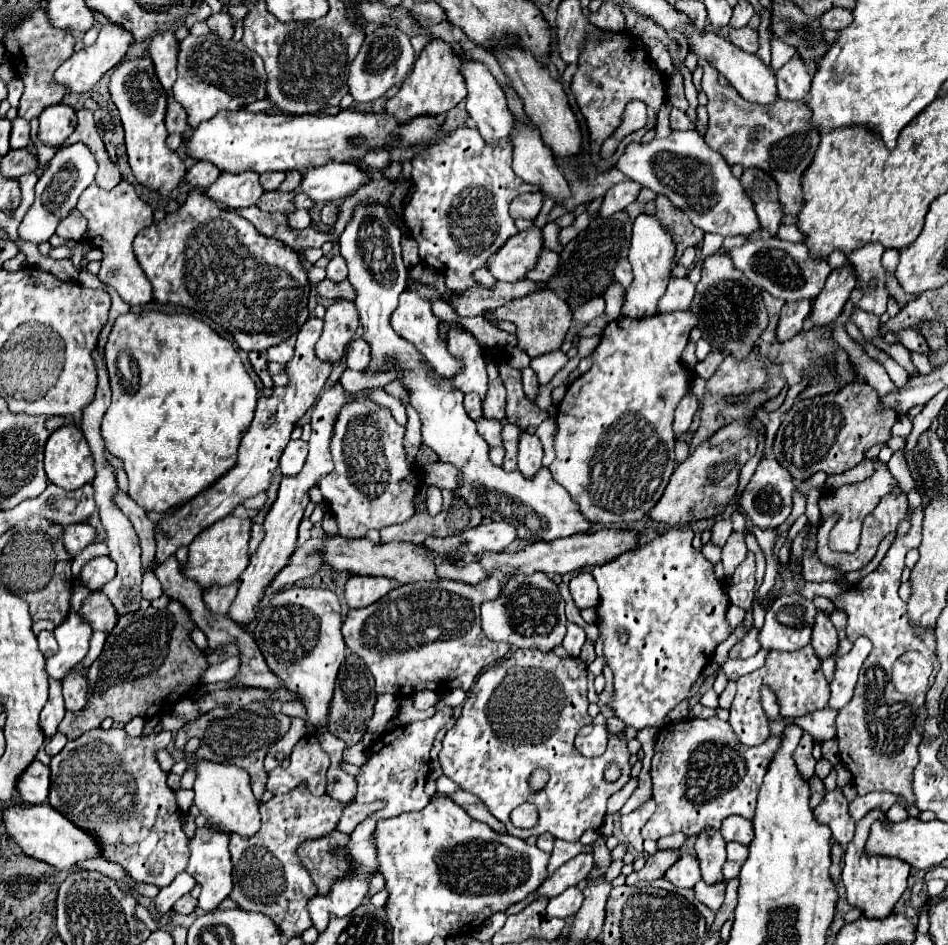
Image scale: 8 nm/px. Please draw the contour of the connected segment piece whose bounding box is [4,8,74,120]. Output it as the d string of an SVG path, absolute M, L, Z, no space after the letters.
M44 8L32 14L26 14L12 30L8 30L8 34L4 34L4 48L10 56L10 62L16 74L22 76L22 82L26 86L18 106L20 118L26 118L26 120L38 118L44 108L58 104L64 98L66 86L60 86L54 82L54 70L74 54L74 38L68 30L54 28L46 18Z

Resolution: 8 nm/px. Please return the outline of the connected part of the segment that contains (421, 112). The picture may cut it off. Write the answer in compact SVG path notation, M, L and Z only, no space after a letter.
M428 42L418 60L414 62L412 72L408 74L406 82L402 84L402 90L386 102L386 114L392 114L396 122L408 124L416 116L438 116L452 110L460 100L466 98L466 86L464 78L460 74L462 58L456 56L460 48L448 42Z

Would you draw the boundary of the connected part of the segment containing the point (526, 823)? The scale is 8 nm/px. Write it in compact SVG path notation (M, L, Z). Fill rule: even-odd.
M526 802L515 808L510 818L518 828L532 828L538 821L538 811L533 804Z

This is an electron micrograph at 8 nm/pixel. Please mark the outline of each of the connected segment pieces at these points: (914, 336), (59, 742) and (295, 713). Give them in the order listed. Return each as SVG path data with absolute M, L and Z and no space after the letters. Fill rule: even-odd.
M913 329L901 330L896 332L895 335L899 342L910 351L920 352L926 356L930 352L924 337Z
M56 732L56 736L54 736L54 738L50 738L50 740L44 744L44 750L46 750L46 754L48 754L48 756L56 756L56 754L64 748L64 744L66 744L64 734Z
M300 700L287 703L272 702L272 704L268 704L268 706L270 706L272 712L283 713L290 717L300 717L304 719L309 730L314 733L315 726L308 721L306 710Z

